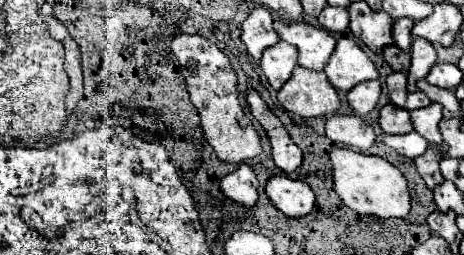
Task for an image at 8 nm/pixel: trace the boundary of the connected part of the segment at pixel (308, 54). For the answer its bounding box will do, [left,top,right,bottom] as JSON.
[274,21,336,71]

